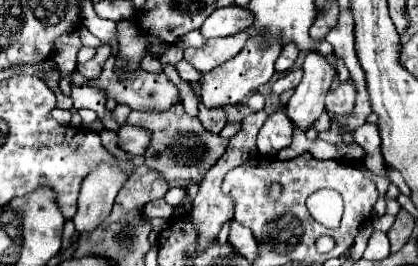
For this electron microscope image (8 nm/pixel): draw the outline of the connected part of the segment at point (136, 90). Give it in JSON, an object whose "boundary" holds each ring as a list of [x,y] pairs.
{"boundary":[[[112,54],[108,60],[106,60],[104,70],[102,70],[102,74],[100,74],[98,78],[86,78],[86,76],[82,76],[78,70],[74,70],[74,72],[70,74],[70,86],[86,84],[86,86],[90,86],[90,88],[100,88],[106,98],[112,98],[112,100],[116,100],[118,104],[128,104],[132,110],[142,110],[142,112],[164,112],[164,110],[168,110],[174,102],[178,102],[180,92],[178,92],[178,88],[166,78],[164,72],[162,72],[162,74],[150,74],[150,72],[144,72],[144,70],[140,68],[134,76],[130,76],[130,78],[126,78],[126,80],[116,78],[116,74],[114,74],[114,70],[112,70],[112,68],[114,68],[115,57],[115,54]]]}

